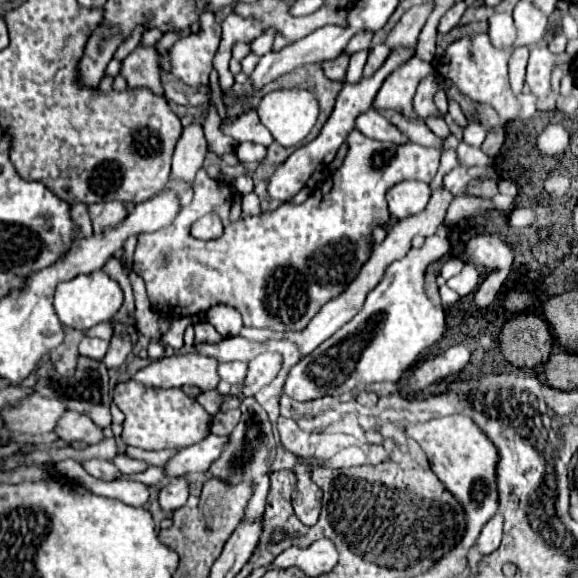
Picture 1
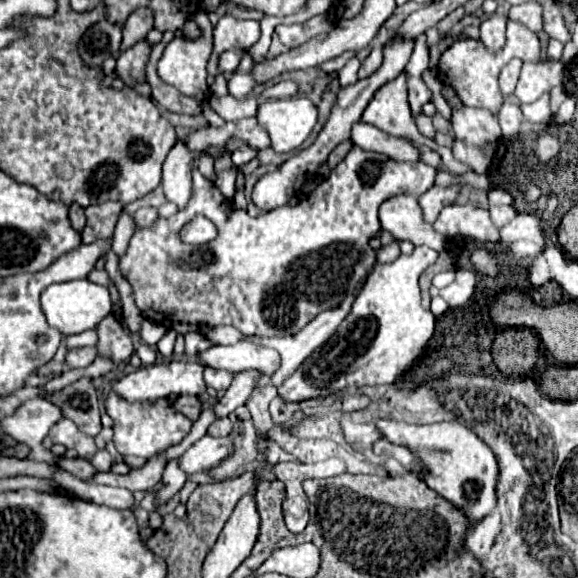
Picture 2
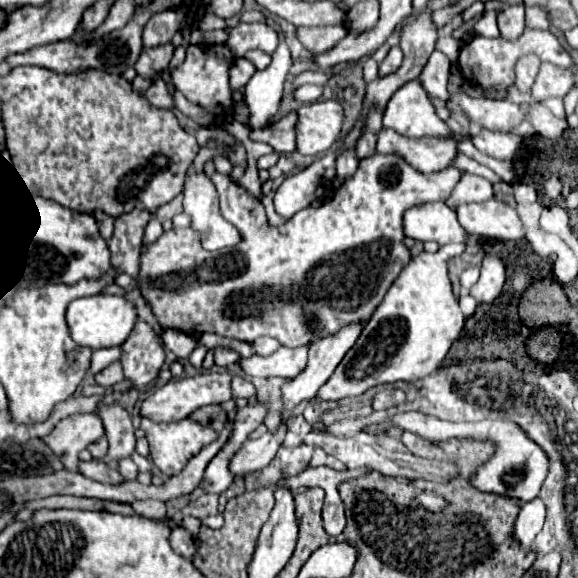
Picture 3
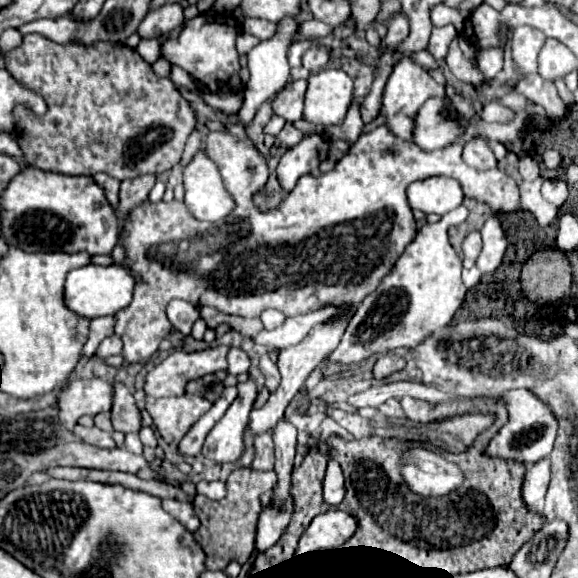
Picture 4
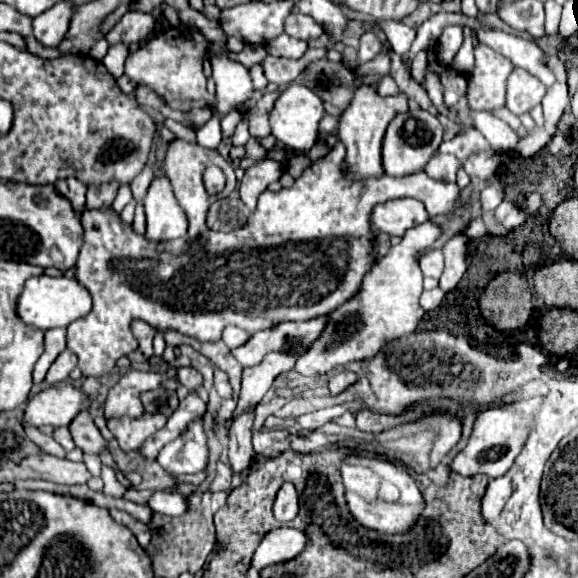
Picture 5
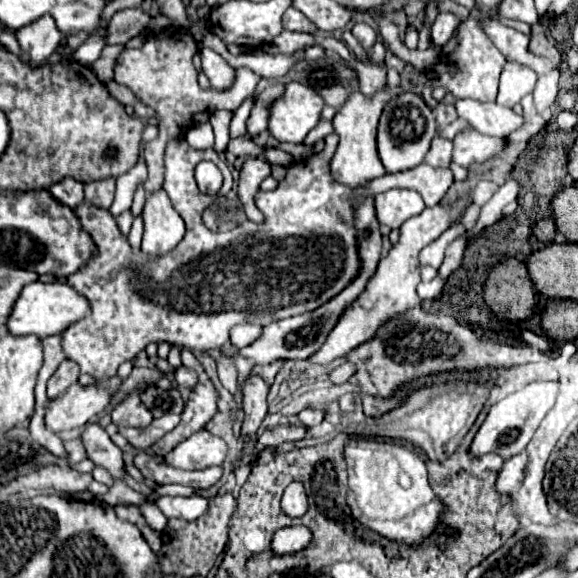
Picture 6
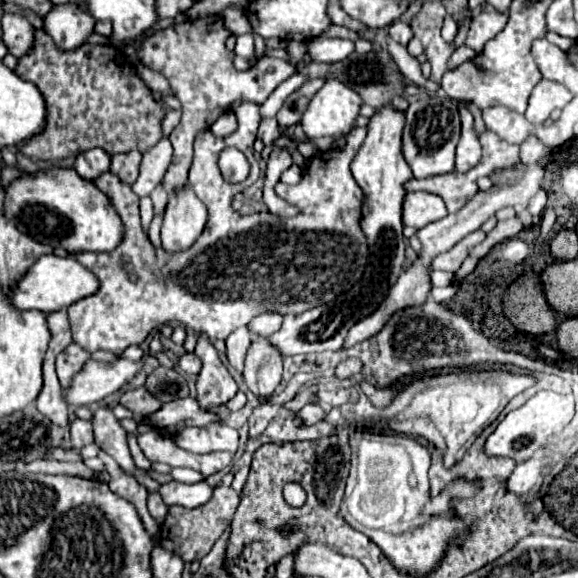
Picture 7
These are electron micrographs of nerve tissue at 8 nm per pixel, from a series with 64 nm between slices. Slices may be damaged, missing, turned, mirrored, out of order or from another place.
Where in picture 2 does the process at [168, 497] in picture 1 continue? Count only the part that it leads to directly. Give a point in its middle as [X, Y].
[174, 479]

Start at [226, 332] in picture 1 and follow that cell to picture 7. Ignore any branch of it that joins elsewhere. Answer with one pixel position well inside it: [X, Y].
[266, 324]

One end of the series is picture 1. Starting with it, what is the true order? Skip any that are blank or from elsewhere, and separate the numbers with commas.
1, 2, 3, 4, 5, 6, 7

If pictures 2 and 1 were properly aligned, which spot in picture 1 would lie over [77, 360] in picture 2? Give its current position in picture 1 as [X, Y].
[88, 355]

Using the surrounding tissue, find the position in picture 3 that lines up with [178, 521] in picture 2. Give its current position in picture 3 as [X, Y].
[216, 531]

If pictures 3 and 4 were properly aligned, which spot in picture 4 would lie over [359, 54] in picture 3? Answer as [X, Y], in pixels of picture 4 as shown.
[362, 25]

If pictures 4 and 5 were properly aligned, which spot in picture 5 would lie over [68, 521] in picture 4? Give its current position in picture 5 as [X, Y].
[20, 531]

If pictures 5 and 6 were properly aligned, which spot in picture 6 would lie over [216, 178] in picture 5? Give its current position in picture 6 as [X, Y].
[212, 177]

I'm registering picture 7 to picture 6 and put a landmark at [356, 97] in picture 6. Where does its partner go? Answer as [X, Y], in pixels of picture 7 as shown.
[387, 97]

